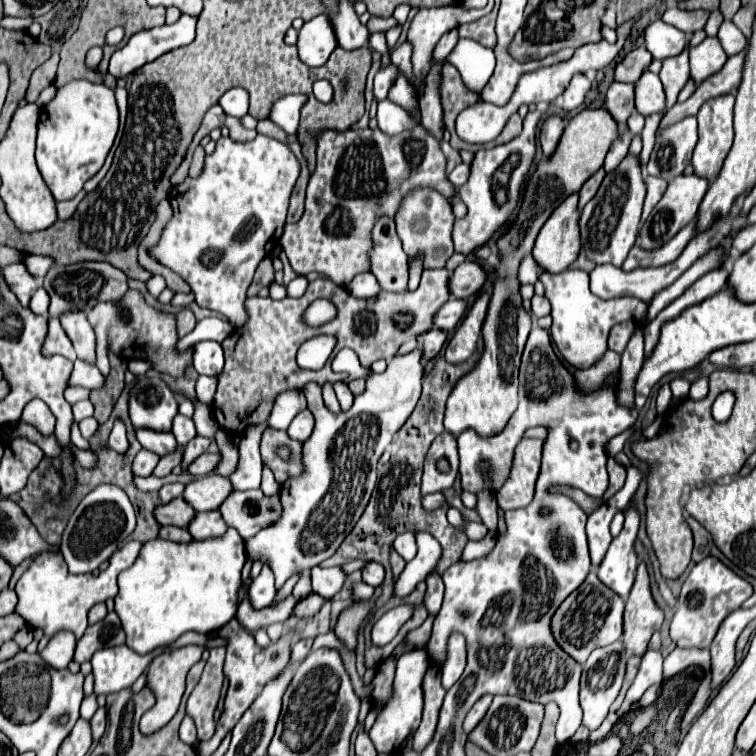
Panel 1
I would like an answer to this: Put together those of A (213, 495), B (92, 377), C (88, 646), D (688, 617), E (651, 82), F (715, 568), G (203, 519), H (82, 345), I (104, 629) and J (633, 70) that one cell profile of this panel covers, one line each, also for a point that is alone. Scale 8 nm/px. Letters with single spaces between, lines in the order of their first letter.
A
B
C I
D F
E
G
H
J

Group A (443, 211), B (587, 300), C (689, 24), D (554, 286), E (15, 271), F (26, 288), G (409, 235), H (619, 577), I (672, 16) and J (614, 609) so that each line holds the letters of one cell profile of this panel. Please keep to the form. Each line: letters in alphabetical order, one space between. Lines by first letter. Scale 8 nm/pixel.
A G
B D
C I
E F
H
J

